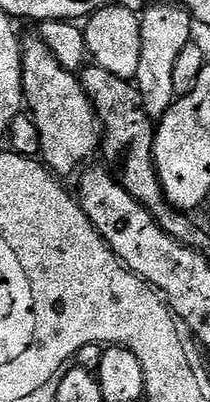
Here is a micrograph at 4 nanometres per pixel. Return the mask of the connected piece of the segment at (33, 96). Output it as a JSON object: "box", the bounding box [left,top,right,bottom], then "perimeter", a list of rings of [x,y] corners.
{"box":[22,38,102,177],"perimeter":[[[39,38],[25,39],[22,44],[24,62],[24,98],[27,111],[41,134],[42,160],[57,177],[75,173],[92,155],[102,148],[102,129],[96,108],[80,85],[75,71],[63,68],[54,54]]]}

